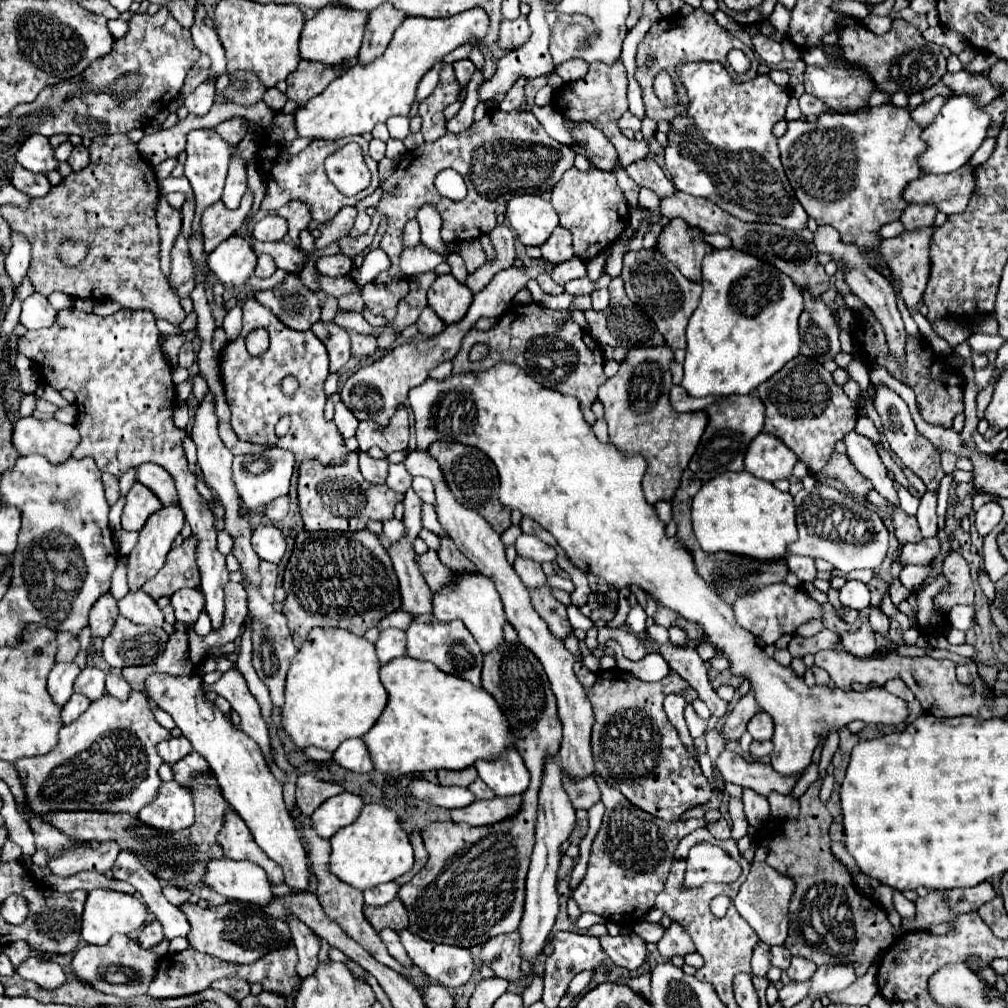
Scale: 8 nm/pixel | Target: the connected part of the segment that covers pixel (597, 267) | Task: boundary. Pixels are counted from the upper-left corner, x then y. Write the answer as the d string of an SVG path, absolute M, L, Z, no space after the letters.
M606 248L606 250L600 252L600 256L590 258L590 260L586 262L586 270L588 270L586 276L588 276L590 280L598 280L598 278L604 274L604 262L606 262L606 258L610 256L610 252L612 252L612 248Z

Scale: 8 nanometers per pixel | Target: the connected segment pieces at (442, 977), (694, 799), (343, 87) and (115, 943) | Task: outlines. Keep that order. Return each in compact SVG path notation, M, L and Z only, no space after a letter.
M408 930L400 932L400 940L410 954L412 962L422 968L430 978L446 988L456 988L468 982L474 970L474 960L468 948L424 942L422 938L410 934Z
M612 668L600 672L596 684L586 690L596 718L592 730L596 772L634 806L662 820L678 820L688 808L708 802L712 792L698 762L686 754L676 728L662 708L662 700L670 692L684 696L686 702L698 696L674 670L658 682L644 682L630 672Z
M476 6L470 10L464 10L456 16L448 16L448 18L406 18L398 30L392 36L392 42L388 44L386 52L374 60L368 66L352 66L348 68L342 76L334 78L328 88L314 96L312 100L308 100L308 104L298 106L294 112L294 120L296 120L296 132L300 138L310 138L310 140L328 140L328 142L338 142L346 136L354 136L354 134L368 134L374 130L376 124L386 122L390 116L408 116L410 108L416 100L416 90L420 80L424 78L424 74L434 68L436 62L440 62L446 54L450 54L452 50L456 50L462 44L468 44L472 38L482 40L486 36L486 32L490 32L490 18L486 14L484 8Z
M112 936L110 942L104 946L84 944L82 948L78 948L70 962L70 968L74 976L90 984L94 990L132 1000L134 996L142 996L148 992L148 984L154 972L158 970L158 958L150 954L150 950L144 950L138 942L130 940L128 936Z

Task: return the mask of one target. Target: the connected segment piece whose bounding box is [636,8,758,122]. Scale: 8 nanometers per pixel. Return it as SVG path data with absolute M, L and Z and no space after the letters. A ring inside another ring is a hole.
M696 8L692 14L688 16L668 16L668 18L662 18L660 22L656 22L644 36L644 40L640 42L638 46L638 54L636 54L636 64L638 64L638 70L636 70L636 78L642 86L642 98L644 98L644 106L646 106L646 116L656 120L656 122L672 122L678 113L684 113L688 110L688 97L686 88L676 72L676 66L678 64L686 64L686 62L700 62L700 60L708 60L708 62L720 62L720 64L726 64L726 70L730 72L732 80L736 82L748 82L752 78L756 78L756 70L758 70L758 58L754 54L754 50L750 46L746 46L740 38L732 36L728 30L724 30L716 18L712 14L708 14L704 8ZM732 48L740 48L742 52L750 52L750 56L754 56L754 62L750 66L750 70L746 74L736 74L728 64L726 64L726 54L732 50ZM660 70L666 70L674 84L676 84L676 92L678 92L678 98L680 102L676 106L666 108L654 94L652 90L652 78L656 72Z

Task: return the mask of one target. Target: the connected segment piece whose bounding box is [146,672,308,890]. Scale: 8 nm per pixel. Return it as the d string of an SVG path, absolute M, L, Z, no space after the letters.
M194 672L194 676L184 678L154 674L146 680L146 696L174 718L176 726L192 742L194 750L210 764L210 770L216 776L224 798L246 822L256 844L266 852L266 856L282 866L286 884L298 890L306 890L306 852L296 834L294 822L286 812L282 800L282 784L272 776L258 744L254 744L254 740L242 730L234 728L232 722L220 710L214 708L212 702L204 700L202 678L198 672Z

